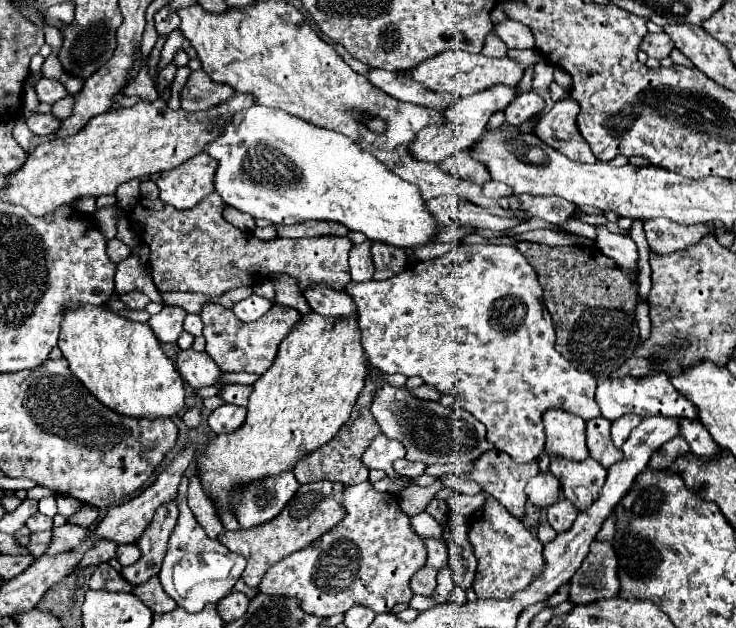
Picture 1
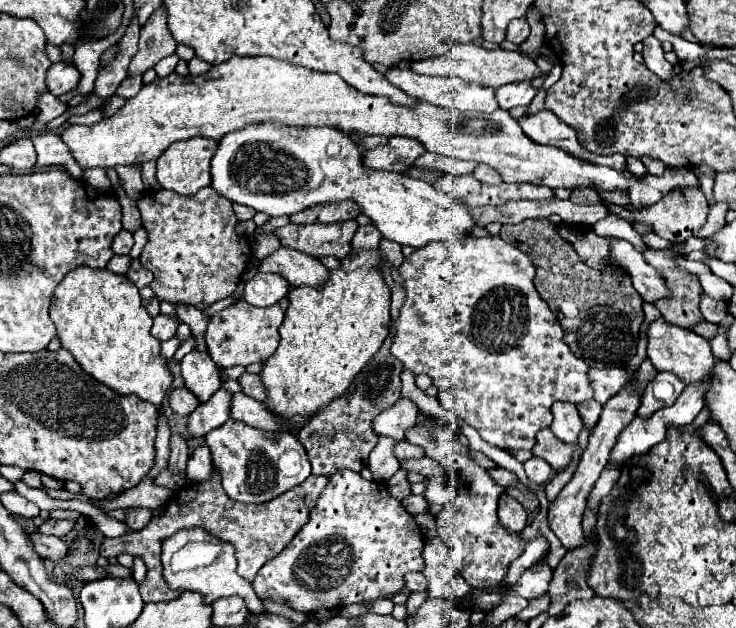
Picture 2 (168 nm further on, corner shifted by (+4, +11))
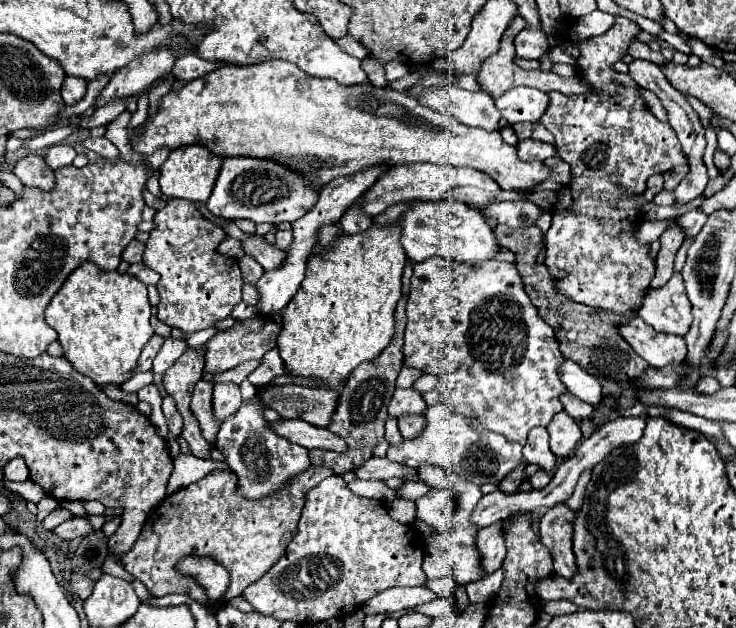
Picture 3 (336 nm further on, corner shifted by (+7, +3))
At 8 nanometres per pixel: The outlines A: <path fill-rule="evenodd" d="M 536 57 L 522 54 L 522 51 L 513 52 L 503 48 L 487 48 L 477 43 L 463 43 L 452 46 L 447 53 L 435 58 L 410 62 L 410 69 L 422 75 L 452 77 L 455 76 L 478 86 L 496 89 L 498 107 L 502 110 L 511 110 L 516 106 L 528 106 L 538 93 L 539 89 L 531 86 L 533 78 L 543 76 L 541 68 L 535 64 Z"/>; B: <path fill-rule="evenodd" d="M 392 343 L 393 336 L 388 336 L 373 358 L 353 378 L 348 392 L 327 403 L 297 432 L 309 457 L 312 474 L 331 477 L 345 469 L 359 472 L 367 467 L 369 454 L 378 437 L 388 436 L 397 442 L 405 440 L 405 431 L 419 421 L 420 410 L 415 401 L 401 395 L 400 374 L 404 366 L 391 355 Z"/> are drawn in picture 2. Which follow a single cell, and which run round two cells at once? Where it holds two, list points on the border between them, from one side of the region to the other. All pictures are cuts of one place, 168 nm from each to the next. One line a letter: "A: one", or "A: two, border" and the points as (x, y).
A: two, border (529, 81), (513, 81), (503, 84), (496, 89)
B: two, border (402, 395), (372, 421), (373, 431), (378, 436)

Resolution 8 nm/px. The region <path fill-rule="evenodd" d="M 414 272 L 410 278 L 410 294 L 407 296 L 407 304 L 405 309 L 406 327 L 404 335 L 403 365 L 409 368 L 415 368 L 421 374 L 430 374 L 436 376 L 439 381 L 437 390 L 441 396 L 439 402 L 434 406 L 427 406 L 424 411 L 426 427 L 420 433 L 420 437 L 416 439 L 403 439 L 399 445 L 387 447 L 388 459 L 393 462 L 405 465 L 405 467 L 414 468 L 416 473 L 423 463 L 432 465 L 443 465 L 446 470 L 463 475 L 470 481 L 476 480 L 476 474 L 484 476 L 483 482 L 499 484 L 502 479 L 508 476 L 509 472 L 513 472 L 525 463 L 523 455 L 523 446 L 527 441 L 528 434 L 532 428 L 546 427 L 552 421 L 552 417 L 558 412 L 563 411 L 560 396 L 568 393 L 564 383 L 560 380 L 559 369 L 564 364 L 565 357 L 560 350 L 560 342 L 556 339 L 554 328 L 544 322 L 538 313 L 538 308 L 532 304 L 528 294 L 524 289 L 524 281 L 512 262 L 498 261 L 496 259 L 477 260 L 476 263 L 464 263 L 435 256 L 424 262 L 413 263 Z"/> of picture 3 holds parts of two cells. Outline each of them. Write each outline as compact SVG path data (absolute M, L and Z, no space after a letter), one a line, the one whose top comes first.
M435 256L424 262L413 263L414 272L410 278L410 294L407 296L405 309L406 327L404 335L403 365L415 368L421 374L436 376L439 381L437 390L441 396L439 402L451 407L456 413L470 421L472 429L477 432L495 432L504 436L510 442L525 446L528 434L532 428L546 427L552 421L552 417L563 411L560 396L568 393L564 383L560 380L559 369L564 364L565 357L560 350L560 342L556 339L554 328L544 322L538 313L538 308L532 304L524 289L524 281L512 262L498 261L496 259L477 260L476 263L464 263Z
M438 402L434 406L427 406L423 412L426 420L426 427L416 439L403 439L399 445L387 447L388 459L393 462L414 468L416 473L423 463L432 465L443 465L446 470L463 475L470 481L476 480L476 474L484 476L483 482L499 484L502 479L508 476L525 463L523 446L510 442L495 432L477 432L472 429L469 420L456 413L451 407Z

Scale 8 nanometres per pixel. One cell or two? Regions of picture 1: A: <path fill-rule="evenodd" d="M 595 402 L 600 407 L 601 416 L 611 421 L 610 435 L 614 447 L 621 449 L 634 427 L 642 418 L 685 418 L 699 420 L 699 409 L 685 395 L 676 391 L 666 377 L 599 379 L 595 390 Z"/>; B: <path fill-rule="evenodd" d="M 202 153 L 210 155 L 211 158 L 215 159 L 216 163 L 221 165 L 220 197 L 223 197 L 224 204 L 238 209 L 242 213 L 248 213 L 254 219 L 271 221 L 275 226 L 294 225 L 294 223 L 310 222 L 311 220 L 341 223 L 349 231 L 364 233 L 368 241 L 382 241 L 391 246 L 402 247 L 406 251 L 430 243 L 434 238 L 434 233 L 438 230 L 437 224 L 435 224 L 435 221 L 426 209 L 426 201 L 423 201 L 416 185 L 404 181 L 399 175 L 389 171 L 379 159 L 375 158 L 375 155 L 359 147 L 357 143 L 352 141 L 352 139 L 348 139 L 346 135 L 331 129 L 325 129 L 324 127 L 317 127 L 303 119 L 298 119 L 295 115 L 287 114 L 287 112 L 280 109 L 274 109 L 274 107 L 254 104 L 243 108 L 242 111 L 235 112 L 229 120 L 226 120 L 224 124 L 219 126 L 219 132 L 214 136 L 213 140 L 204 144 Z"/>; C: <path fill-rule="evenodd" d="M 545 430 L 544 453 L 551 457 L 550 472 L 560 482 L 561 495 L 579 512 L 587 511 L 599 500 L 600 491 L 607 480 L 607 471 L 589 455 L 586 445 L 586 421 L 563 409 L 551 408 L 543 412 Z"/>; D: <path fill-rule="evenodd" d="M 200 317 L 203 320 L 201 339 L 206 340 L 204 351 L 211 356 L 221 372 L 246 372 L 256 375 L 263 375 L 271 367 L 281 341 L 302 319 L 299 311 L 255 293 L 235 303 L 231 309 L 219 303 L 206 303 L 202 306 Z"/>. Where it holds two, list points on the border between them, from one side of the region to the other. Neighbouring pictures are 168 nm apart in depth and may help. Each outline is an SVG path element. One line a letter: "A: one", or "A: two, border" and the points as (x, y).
A: two, border (641, 418), (637, 414), (626, 413), (611, 422)
B: one
C: two, border (589, 456), (578, 461), (559, 457), (551, 458)
D: two, border (274, 303), (265, 313), (249, 322), (240, 321), (233, 315), (231, 309)

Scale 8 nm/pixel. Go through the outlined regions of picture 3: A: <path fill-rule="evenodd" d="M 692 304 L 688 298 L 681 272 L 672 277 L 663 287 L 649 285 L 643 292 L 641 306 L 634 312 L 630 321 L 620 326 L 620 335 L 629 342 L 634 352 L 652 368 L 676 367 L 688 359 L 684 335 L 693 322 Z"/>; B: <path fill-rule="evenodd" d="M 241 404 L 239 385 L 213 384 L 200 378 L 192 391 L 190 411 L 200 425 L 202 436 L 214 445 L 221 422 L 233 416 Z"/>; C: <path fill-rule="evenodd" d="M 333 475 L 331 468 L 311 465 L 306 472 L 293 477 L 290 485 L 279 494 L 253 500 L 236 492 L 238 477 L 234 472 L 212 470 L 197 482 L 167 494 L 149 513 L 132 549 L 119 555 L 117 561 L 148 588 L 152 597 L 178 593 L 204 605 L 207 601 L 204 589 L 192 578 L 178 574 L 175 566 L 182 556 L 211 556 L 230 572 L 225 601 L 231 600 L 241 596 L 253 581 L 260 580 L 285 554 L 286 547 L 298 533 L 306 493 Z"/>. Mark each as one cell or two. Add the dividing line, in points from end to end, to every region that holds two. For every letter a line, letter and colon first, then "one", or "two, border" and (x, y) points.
A: two, border (634, 314), (637, 314), (658, 331), (682, 337)
B: two, border (213, 384), (211, 414), (220, 423)
C: one

